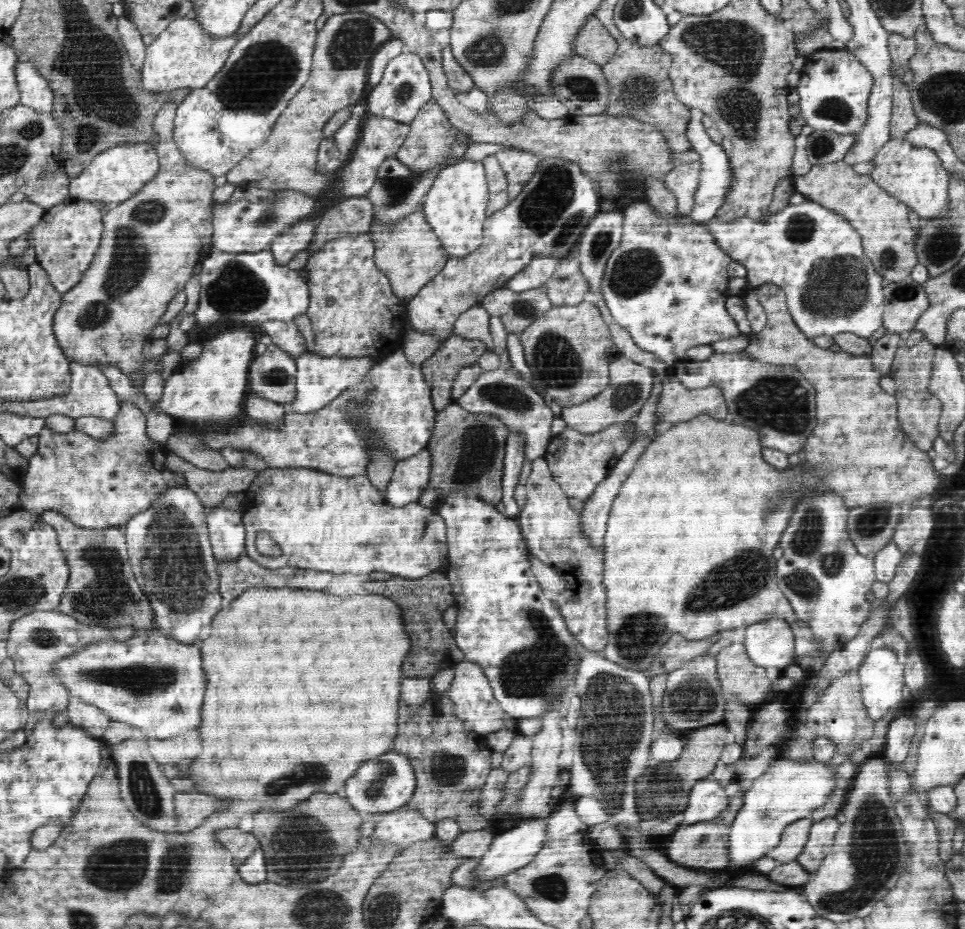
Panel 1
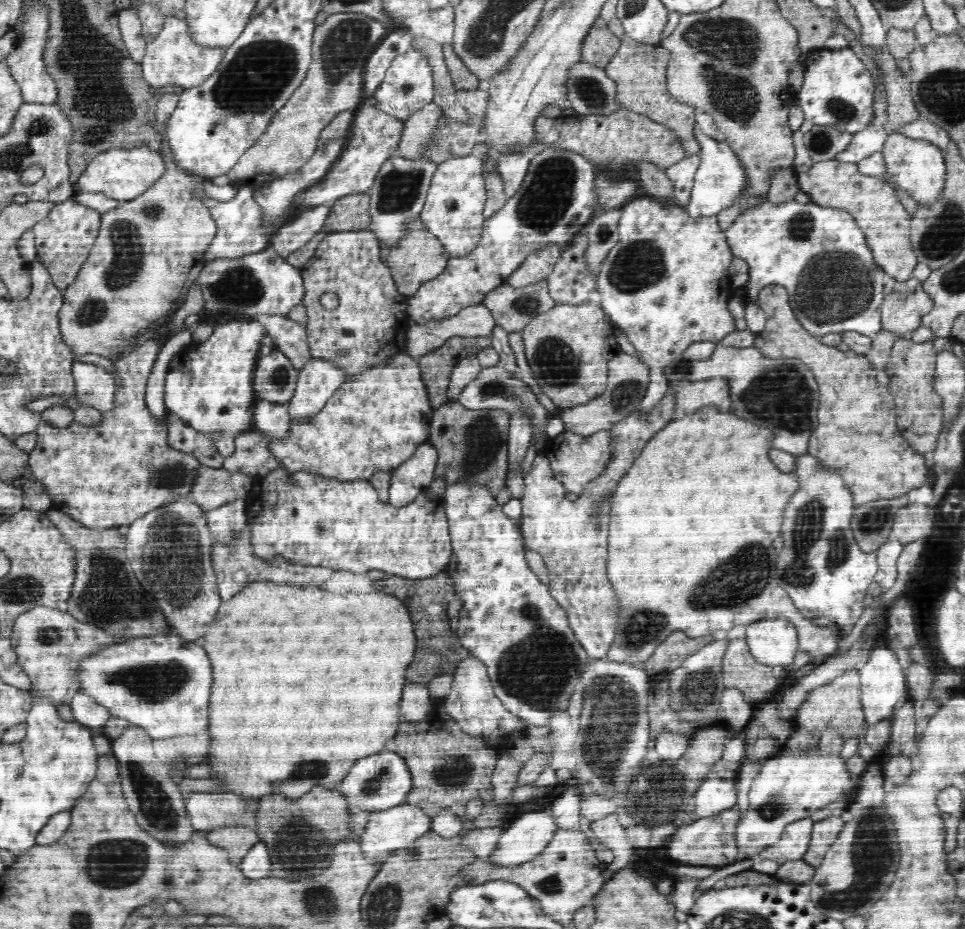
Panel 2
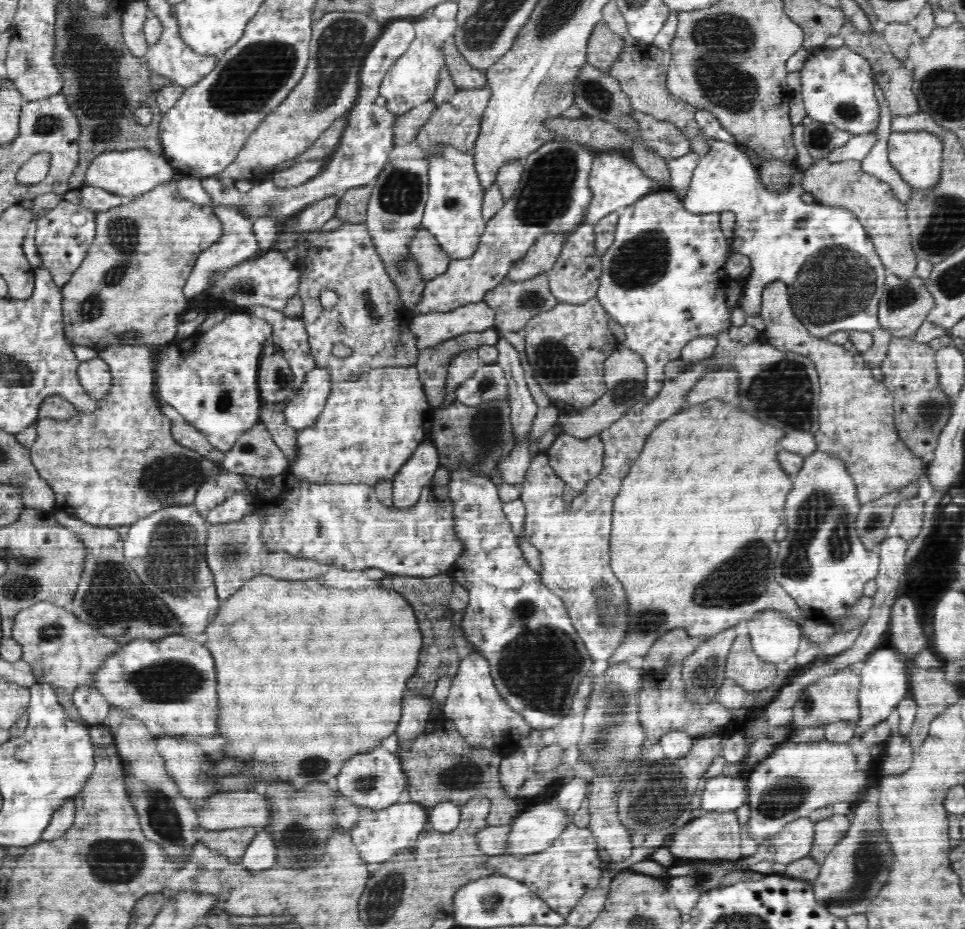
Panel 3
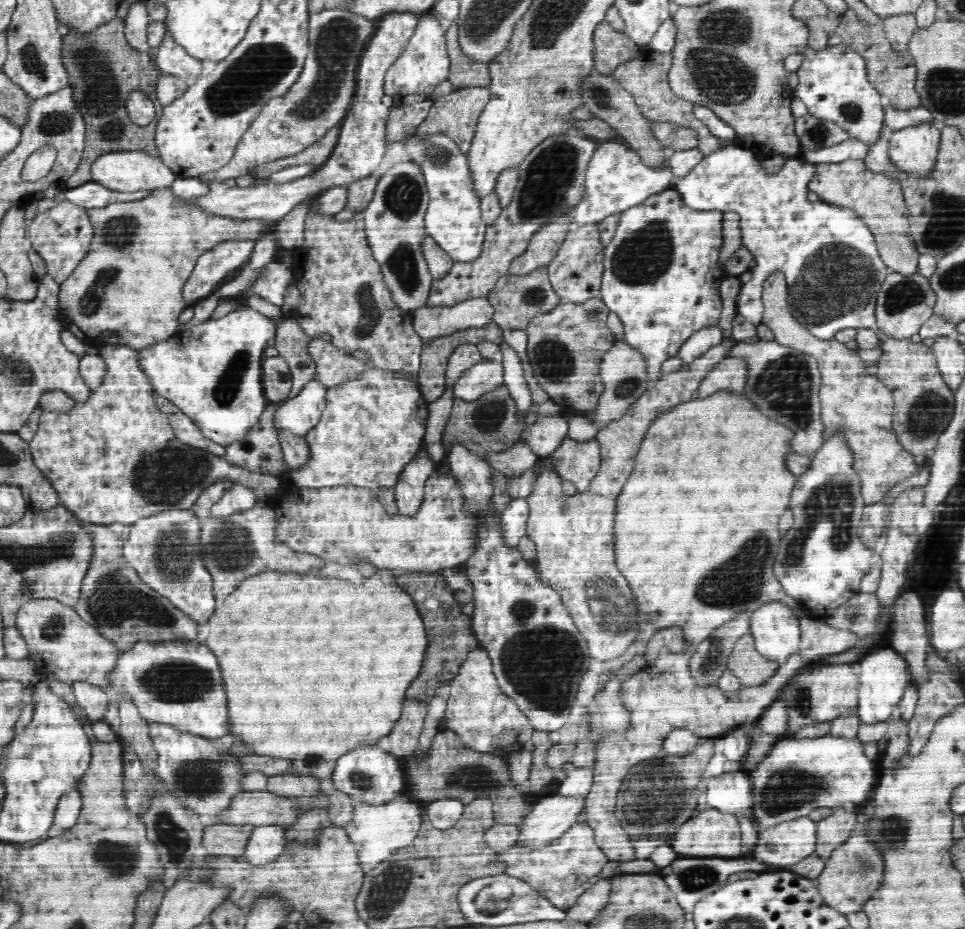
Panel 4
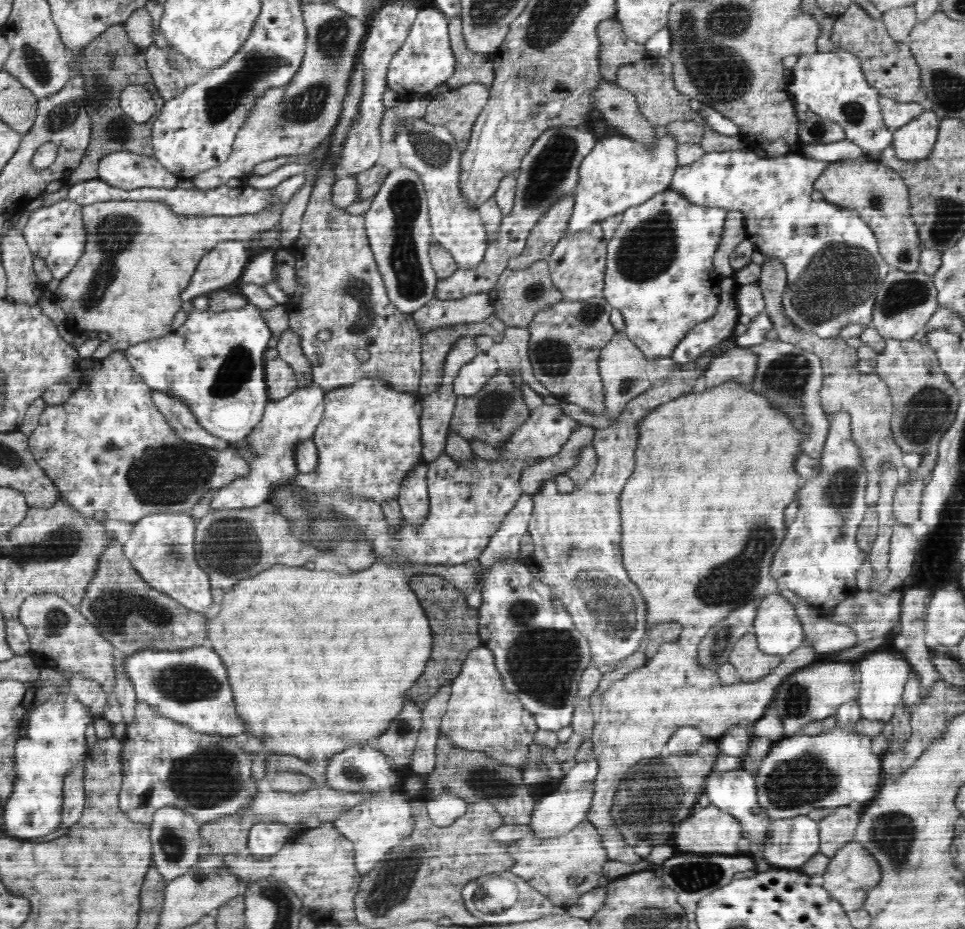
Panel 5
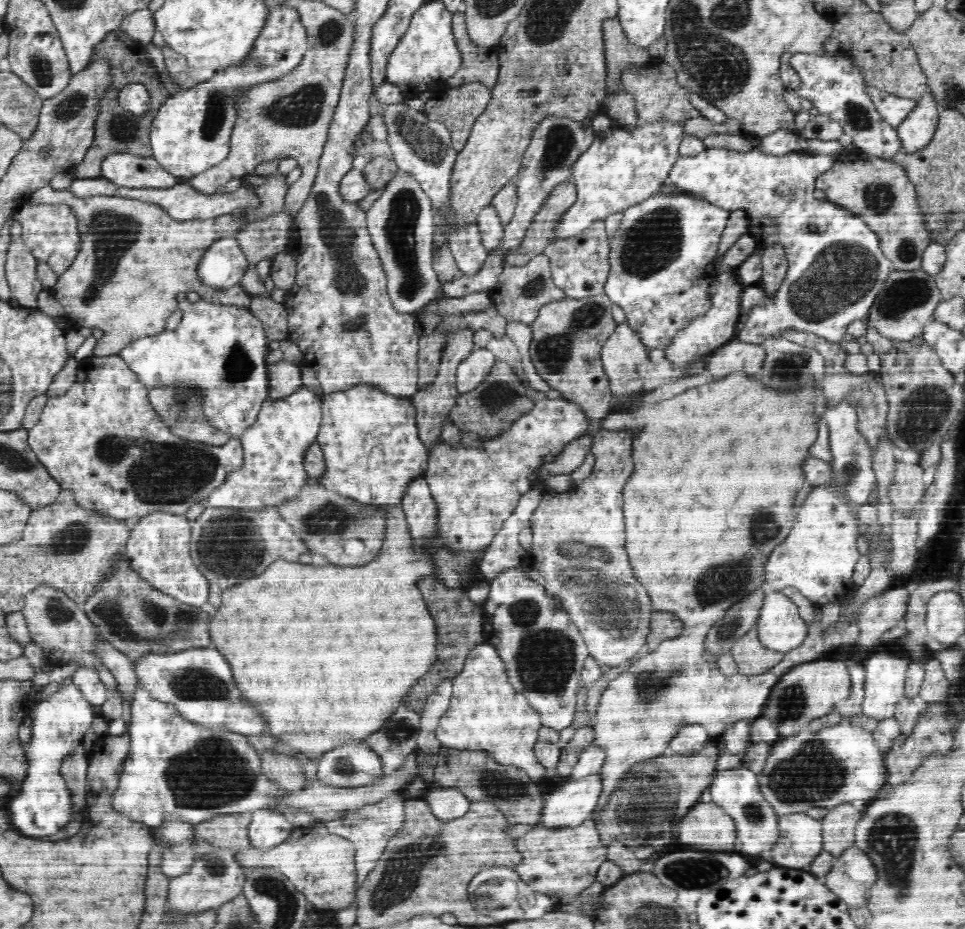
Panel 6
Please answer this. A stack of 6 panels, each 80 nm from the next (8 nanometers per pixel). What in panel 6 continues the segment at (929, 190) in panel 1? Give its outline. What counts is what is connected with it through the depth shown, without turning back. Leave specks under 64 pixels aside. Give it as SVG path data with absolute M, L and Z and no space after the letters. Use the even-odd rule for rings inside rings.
M927 89L922 98L916 100L914 110L896 127L902 140L902 150L912 154L928 146L933 140L938 121L937 101Z

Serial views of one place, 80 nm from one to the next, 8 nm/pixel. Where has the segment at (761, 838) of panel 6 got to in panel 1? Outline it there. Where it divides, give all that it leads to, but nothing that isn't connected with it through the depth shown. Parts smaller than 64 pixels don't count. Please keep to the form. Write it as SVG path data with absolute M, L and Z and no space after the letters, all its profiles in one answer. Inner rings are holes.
M706 777L702 782L696 782L693 788L682 824L712 820L729 805L728 794L717 780Z

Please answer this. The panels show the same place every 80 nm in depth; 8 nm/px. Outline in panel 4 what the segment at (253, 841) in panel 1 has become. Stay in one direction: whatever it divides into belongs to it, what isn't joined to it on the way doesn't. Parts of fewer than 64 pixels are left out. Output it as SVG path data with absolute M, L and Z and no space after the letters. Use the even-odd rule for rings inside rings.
M218 823L209 825L203 833L201 851L213 858L229 856L243 857L255 827L250 823Z

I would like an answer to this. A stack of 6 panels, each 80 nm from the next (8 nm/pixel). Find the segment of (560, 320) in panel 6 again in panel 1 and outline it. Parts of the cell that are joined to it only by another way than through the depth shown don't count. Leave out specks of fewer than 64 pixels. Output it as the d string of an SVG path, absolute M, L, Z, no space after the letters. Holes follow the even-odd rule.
M584 300L575 305L553 306L518 335L524 348L526 362L532 371L533 387L541 394L551 396L559 406L585 406L586 402L609 386L609 367L620 353L611 340L609 326L594 303Z

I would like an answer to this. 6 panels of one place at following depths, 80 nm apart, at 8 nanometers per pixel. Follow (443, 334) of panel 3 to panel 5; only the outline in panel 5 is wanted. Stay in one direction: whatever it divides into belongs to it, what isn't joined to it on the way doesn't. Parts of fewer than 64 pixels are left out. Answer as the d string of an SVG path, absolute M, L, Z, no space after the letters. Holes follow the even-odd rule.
M478 293L458 300L432 299L412 313L417 329L428 334L430 330L442 326L454 326L460 322L482 322L483 319L495 314L490 302L489 293Z

